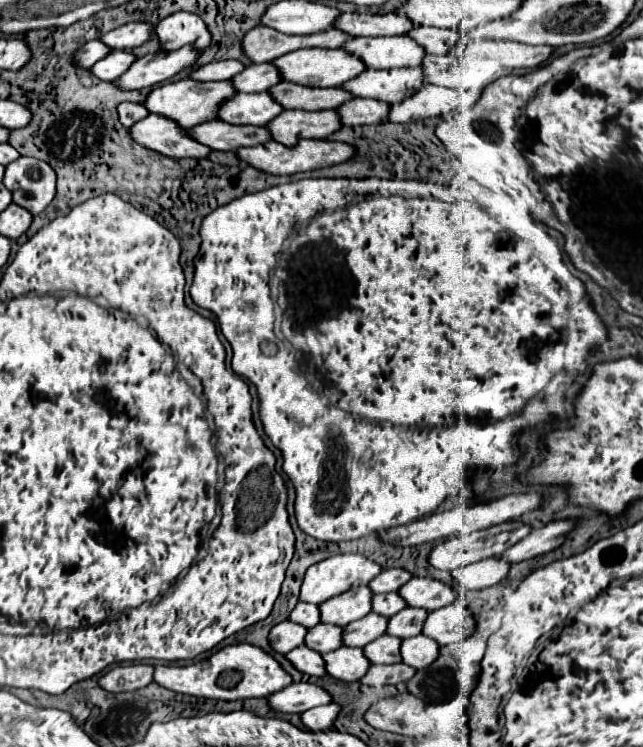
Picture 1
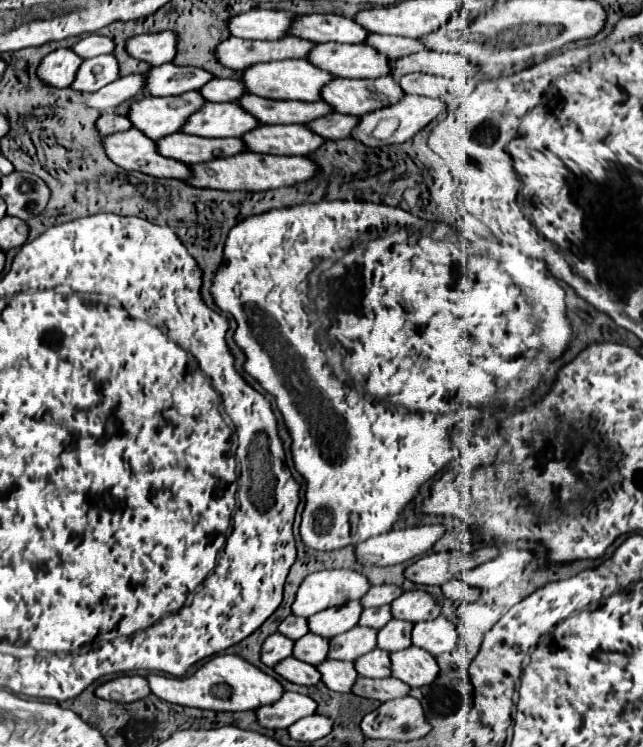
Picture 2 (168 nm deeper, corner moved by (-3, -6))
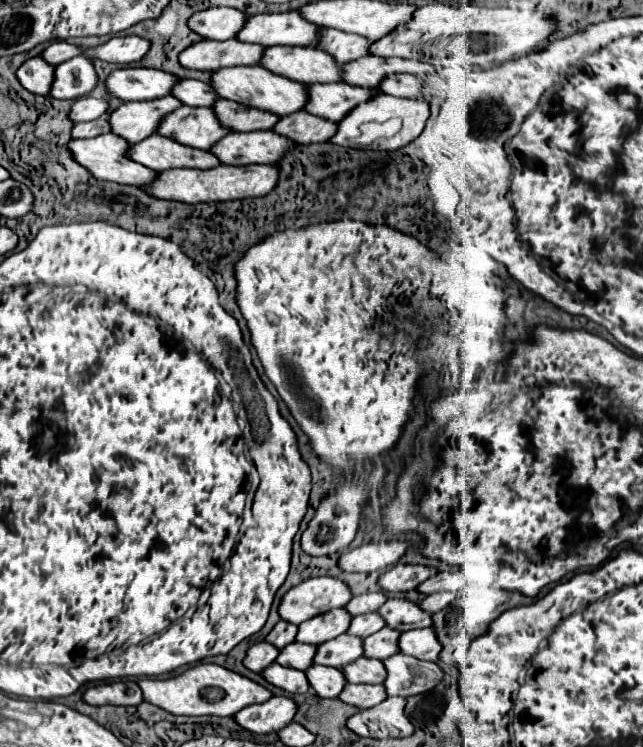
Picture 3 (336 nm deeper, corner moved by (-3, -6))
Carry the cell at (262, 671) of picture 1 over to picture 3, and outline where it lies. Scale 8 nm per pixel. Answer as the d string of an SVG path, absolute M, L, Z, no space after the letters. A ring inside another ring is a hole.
M198 664L184 674L164 680L142 678L138 680L138 686L142 690L144 702L154 704L174 716L232 716L250 704L260 704L272 698L264 686L218 664Z

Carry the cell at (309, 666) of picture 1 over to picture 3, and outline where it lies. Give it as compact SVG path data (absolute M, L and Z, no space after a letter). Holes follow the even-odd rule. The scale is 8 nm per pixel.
M276 662L262 672L262 678L266 682L270 682L272 686L282 688L282 690L286 690L290 694L306 694L308 688L310 688L304 672L294 670L294 668L284 668L284 666L276 664Z

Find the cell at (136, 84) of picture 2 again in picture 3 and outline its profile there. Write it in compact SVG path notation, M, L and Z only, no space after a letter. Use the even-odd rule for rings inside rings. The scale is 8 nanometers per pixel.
M82 96L74 100L70 108L70 118L72 122L86 122L86 120L96 120L108 112L108 102L106 100L96 100L92 96Z

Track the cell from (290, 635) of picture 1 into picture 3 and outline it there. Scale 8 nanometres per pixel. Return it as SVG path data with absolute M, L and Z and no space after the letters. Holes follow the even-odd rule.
M258 642L248 648L248 654L244 658L244 666L256 674L260 674L264 668L268 668L278 656L278 648L274 648L268 642Z

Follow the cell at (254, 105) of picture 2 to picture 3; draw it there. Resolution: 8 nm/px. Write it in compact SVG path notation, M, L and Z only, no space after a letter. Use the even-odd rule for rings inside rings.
M218 98L212 106L216 110L216 118L224 122L224 126L232 126L232 132L254 132L254 130L272 130L278 118L270 112L262 112L256 108L248 108L230 100Z

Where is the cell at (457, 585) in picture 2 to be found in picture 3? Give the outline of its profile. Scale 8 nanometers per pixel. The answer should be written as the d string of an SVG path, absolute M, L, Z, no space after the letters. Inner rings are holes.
M436 592L436 594L426 596L426 598L420 602L420 608L422 608L424 612L428 612L428 614L436 614L436 612L440 612L442 608L446 608L454 598L456 598L456 594L452 594L452 592Z

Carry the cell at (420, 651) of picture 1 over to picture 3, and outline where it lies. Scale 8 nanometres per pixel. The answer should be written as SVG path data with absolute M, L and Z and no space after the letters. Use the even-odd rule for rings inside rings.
M394 654L384 662L384 666L388 670L384 680L388 696L416 696L432 690L442 680L442 670L436 662L424 662L404 654ZM404 682L412 682L412 686L404 690Z

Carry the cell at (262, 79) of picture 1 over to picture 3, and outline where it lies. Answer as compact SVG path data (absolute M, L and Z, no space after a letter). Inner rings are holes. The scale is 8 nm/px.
M198 80L176 82L176 86L172 86L172 96L184 106L212 106L218 98L210 84Z

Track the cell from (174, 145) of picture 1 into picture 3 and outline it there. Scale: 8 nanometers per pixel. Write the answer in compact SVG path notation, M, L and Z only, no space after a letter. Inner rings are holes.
M112 132L96 136L96 138L88 138L88 140L70 140L68 142L68 150L70 150L72 158L76 158L76 162L80 162L80 166L84 166L98 180L116 182L116 184L130 184L130 186L144 186L144 184L152 182L152 178L156 178L156 172L150 168L144 168L138 162L128 160L126 158L128 148L130 148L130 144L124 142L124 138L114 136Z

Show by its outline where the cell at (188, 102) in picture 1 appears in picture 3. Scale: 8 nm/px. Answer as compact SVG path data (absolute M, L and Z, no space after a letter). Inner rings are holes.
M164 96L148 102L122 102L108 118L110 132L130 144L142 142L156 132L160 118L178 106L180 102L174 96Z

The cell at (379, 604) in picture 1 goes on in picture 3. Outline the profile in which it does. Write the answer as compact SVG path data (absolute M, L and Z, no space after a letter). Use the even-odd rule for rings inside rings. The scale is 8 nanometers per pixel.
M368 612L368 614L362 614L362 616L354 616L352 618L352 624L348 628L348 632L352 636L358 636L358 638L366 638L378 630L382 630L386 624L384 620L380 618L378 612Z

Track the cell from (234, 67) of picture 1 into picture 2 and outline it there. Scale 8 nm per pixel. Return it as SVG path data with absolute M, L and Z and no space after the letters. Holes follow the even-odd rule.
M164 64L148 72L146 92L150 96L178 96L190 90L200 90L200 86L210 80L214 80L214 74L208 74L206 70Z

